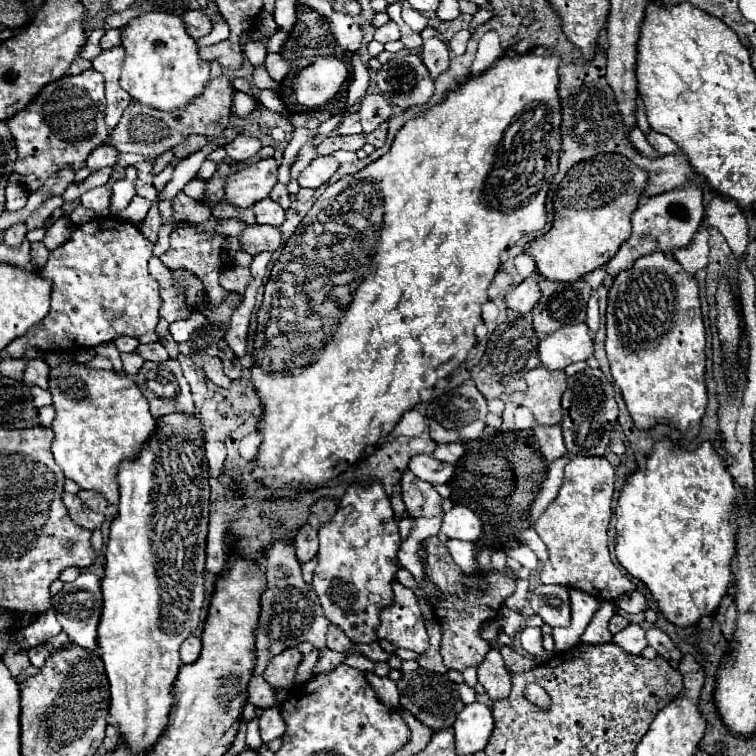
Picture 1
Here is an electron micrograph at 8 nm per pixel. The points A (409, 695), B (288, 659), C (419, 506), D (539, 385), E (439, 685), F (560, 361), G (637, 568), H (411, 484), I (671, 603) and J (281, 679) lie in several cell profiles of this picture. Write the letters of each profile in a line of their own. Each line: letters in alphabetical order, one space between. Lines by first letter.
A E
B J
C H
D
F
G I

